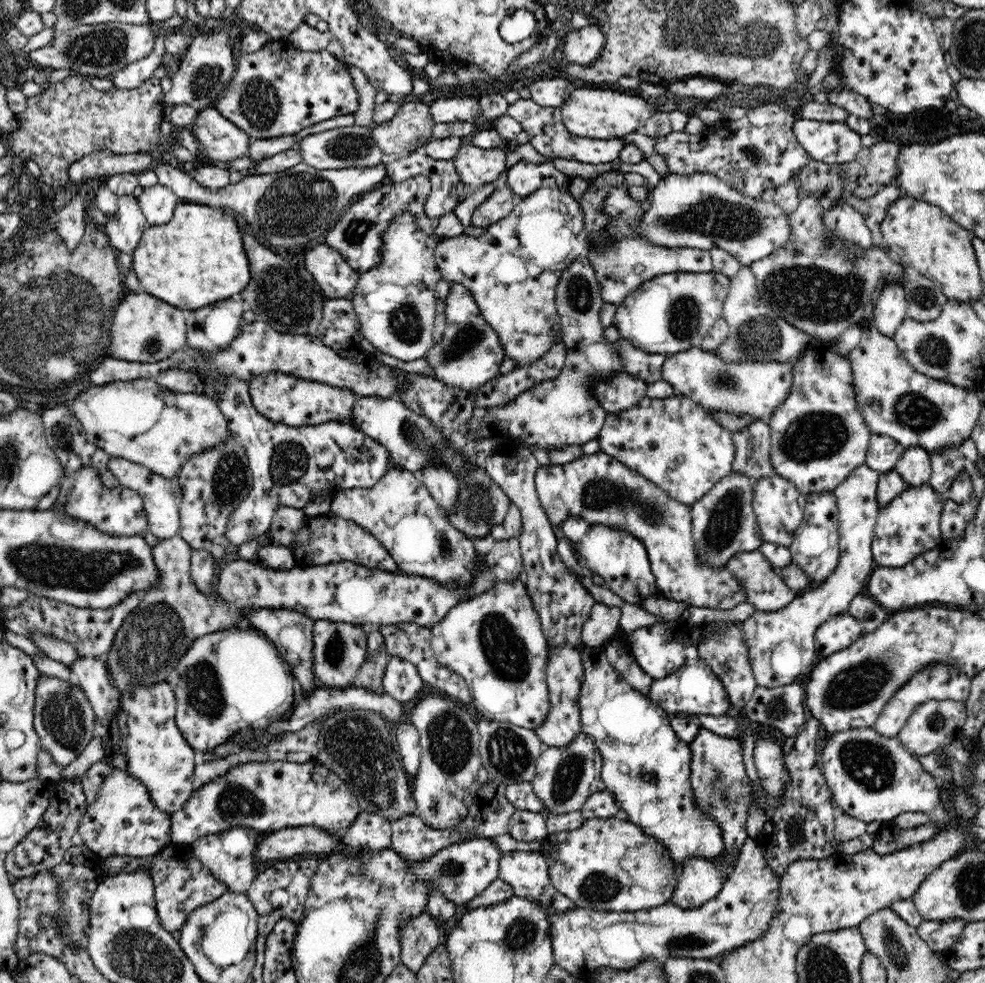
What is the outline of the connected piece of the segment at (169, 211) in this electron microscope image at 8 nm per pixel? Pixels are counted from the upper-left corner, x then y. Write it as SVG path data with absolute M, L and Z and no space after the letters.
M160 183L144 189L137 199L150 228L168 224L180 202L176 194Z

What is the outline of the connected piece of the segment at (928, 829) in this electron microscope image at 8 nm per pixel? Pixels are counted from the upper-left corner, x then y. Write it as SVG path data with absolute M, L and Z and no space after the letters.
M883 821L874 835L872 847L878 854L892 854L896 850L908 848L912 844L926 842L937 834L938 828L934 824L923 824L914 828L903 829L895 822Z

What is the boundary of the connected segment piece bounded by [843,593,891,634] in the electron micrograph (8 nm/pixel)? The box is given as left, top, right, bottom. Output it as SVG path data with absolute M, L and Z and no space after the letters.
M863 593L852 598L850 606L843 612L854 616L860 621L863 634L870 634L876 631L891 615L882 605L872 601L867 594L864 595Z

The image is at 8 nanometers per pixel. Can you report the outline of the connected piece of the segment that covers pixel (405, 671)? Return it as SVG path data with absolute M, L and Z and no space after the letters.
M393 654L388 656L382 676L382 688L387 694L406 704L423 696L424 683L414 664Z

